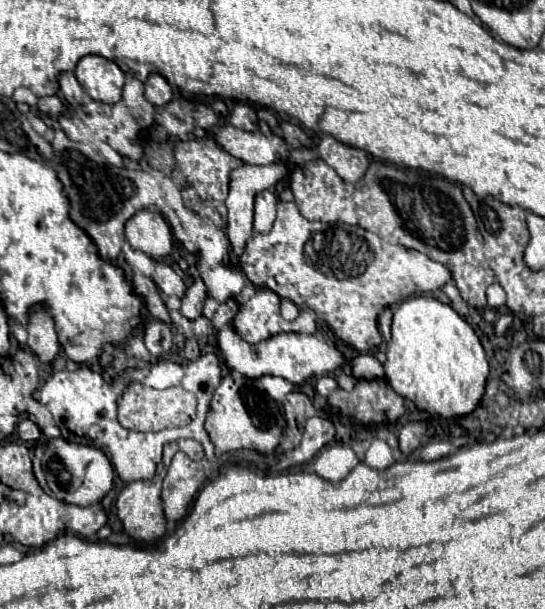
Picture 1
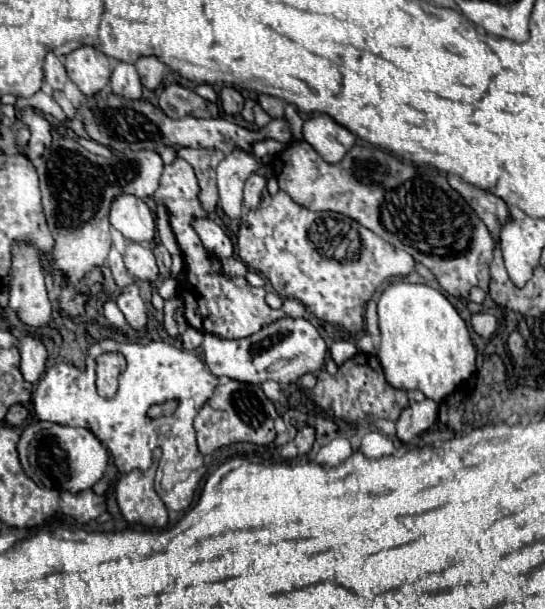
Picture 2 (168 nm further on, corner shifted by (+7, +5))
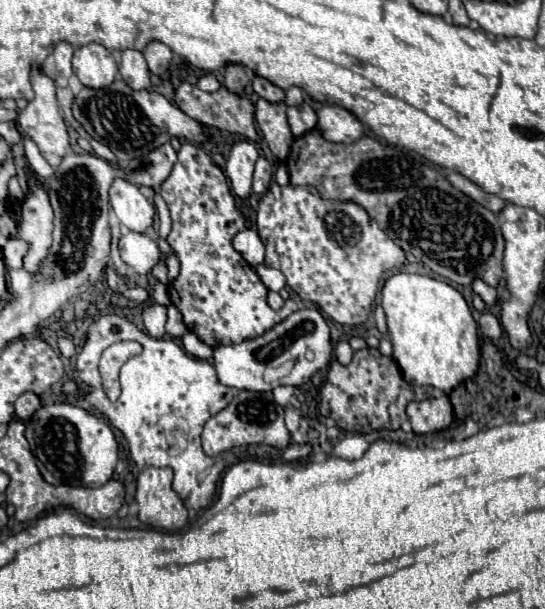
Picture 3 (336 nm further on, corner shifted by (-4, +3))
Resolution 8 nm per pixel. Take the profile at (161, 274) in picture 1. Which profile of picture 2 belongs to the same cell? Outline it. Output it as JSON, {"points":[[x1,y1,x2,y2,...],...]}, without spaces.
{"points":[[127,241,127,249,125,249,125,255,123,255,123,261,125,261,127,271,135,279,139,279,139,281,157,281,159,279,157,263,155,263,155,257,153,257,149,245]]}

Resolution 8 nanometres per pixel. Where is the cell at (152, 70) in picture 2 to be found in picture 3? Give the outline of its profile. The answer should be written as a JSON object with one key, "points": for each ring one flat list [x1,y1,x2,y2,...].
{"points":[[152,41,152,43,146,45,146,49,142,53,144,53,144,59,148,63,150,73,162,77,168,71,168,65,170,65,170,59,172,59,172,51,166,45,162,45,158,41]]}

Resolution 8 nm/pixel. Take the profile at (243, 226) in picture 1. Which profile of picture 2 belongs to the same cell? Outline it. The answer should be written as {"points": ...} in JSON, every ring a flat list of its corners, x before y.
{"points":[[233,149,217,167,217,187,219,187,219,205,231,219,241,217,243,209,243,185,247,177,257,171,261,165,253,155,241,149]]}

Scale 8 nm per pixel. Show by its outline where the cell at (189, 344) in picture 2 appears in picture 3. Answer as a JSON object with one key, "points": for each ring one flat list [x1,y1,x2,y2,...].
{"points":[[186,333,182,337,182,343,184,343,186,353,190,353,192,357,198,357,198,359,210,359,214,353,214,349,210,345,204,345,204,341,200,341,194,333]]}

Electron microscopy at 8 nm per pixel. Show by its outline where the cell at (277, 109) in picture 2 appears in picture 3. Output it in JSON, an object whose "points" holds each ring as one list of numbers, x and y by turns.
{"points":[[254,77,252,79,252,87,258,93,258,97,262,97,262,99,266,99,270,103,282,103,284,97,286,97,286,93,280,87,272,85,270,81,266,81,262,77]]}

